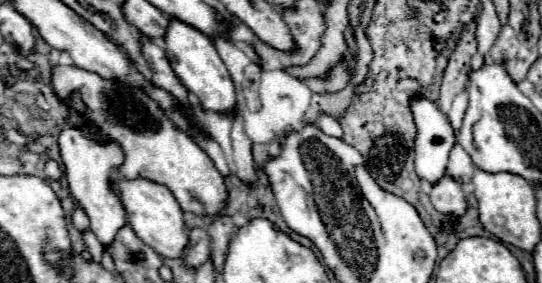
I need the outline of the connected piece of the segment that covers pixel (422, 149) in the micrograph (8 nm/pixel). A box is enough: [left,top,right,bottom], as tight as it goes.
[408,97,454,183]

